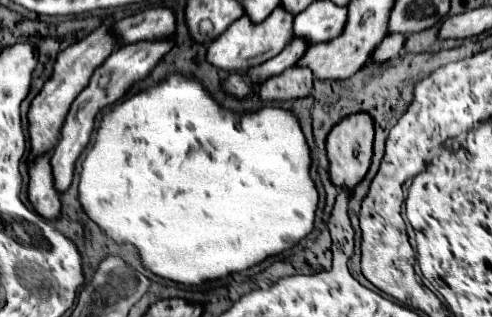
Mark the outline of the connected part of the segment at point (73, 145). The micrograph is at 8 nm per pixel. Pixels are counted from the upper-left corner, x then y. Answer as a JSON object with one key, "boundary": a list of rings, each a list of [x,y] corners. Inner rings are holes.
{"boundary":[[[172,40],[168,42],[138,42],[138,44],[130,44],[130,46],[124,46],[120,50],[116,50],[116,54],[110,54],[110,58],[106,58],[106,62],[102,62],[88,86],[78,94],[78,98],[72,102],[68,114],[66,114],[66,120],[62,124],[62,130],[60,130],[60,140],[54,148],[54,154],[52,154],[52,170],[54,170],[54,180],[56,180],[56,188],[62,192],[66,190],[70,184],[72,184],[72,174],[74,174],[74,164],[78,160],[78,156],[82,154],[82,150],[86,148],[86,144],[90,142],[90,136],[92,136],[92,130],[94,130],[94,120],[98,116],[98,112],[110,104],[114,104],[116,100],[120,100],[134,82],[138,80],[144,80],[150,70],[156,66],[156,62],[172,48]]]}

